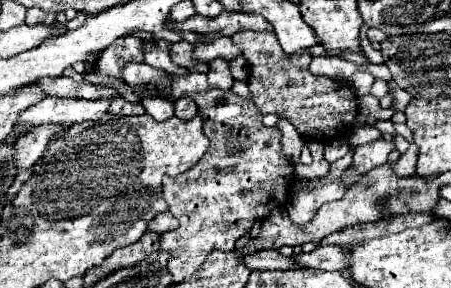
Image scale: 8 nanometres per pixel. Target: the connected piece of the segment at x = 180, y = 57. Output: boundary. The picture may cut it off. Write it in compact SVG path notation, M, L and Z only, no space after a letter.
M187 41L173 43L171 47L171 61L179 67L185 67L189 72L207 73L209 65L193 57L193 45L183 45Z

